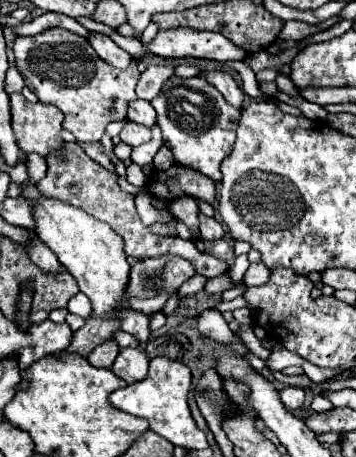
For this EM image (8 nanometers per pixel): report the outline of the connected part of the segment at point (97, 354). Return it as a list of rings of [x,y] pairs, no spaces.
[[[109,339],[109,341],[101,343],[99,347],[95,347],[91,351],[89,357],[87,357],[87,361],[91,365],[95,365],[95,367],[111,367],[113,361],[115,361],[115,357],[117,357],[117,353],[119,353],[117,341],[115,339]]]

